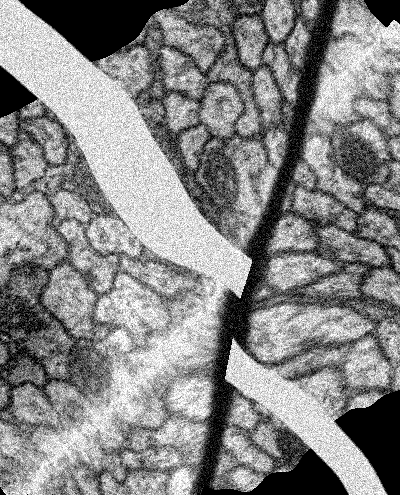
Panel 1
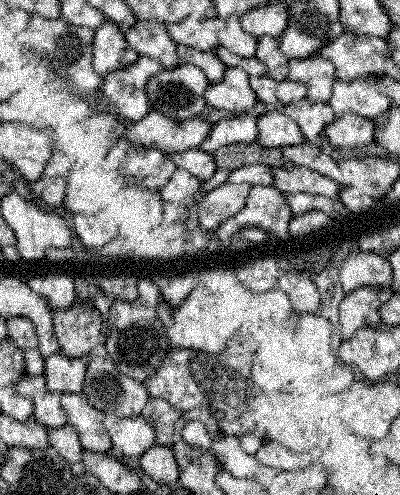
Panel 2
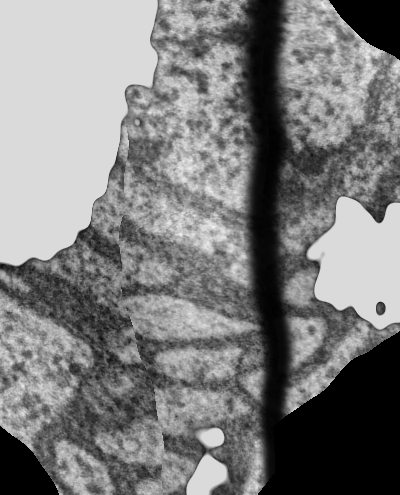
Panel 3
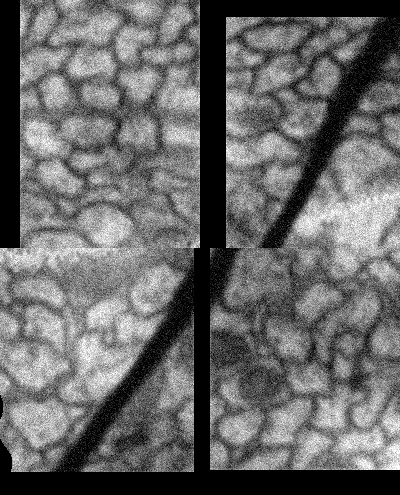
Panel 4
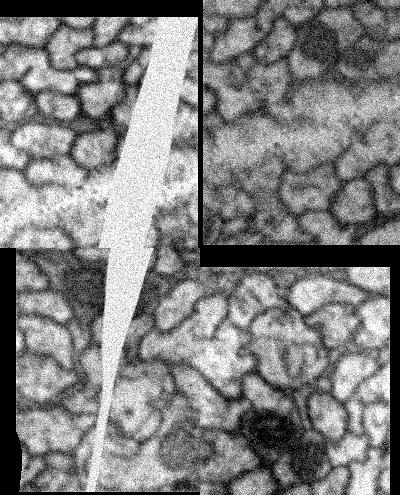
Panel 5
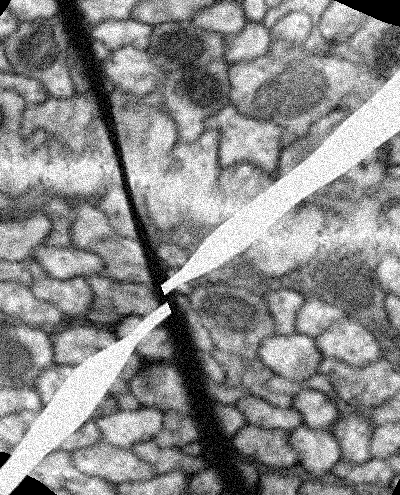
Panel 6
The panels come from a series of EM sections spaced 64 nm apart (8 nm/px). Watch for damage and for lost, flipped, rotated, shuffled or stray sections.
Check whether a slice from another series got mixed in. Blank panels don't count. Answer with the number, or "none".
3

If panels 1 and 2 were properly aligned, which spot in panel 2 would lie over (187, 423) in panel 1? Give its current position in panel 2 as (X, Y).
(38, 293)

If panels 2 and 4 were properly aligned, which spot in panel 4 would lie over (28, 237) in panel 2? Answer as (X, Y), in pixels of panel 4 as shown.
(370, 237)

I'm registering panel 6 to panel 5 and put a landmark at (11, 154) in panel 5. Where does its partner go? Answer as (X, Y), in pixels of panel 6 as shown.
(305, 444)

